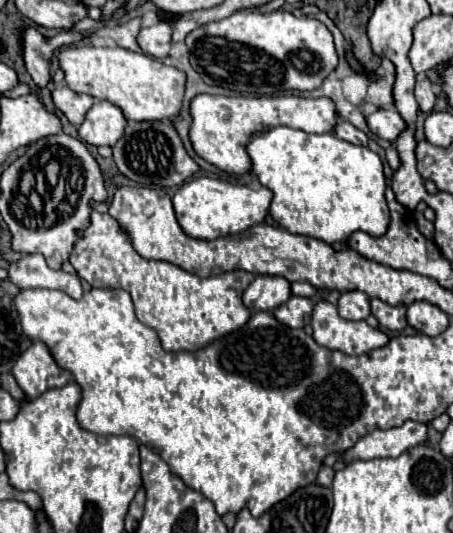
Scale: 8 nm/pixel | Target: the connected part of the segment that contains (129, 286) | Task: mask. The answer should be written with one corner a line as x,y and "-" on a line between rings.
92,210
90,224
82,230
74,242
70,264
78,276
90,286
98,288
122,288
132,294
136,306
136,318
154,328
160,336
162,348
198,350
226,332
234,332
250,318
248,308
242,304
242,292
254,280
254,274
246,270
232,270
210,278
188,274
176,264
144,260
132,248
130,240
120,232
118,222
110,214

